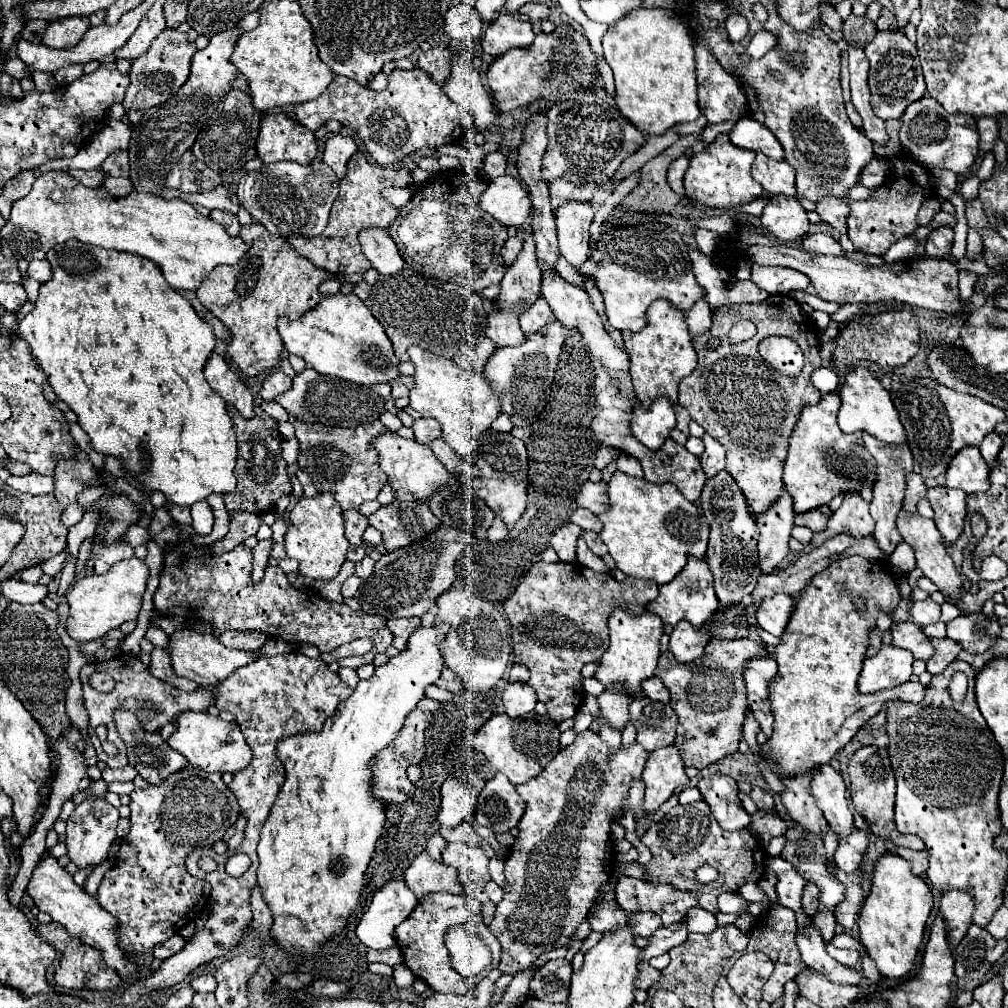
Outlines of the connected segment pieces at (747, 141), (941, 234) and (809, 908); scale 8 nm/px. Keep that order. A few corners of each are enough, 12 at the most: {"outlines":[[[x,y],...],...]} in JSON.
{"outlines":[[[739,119],[731,143],[777,161],[781,143],[765,125]],[[939,227],[927,237],[925,251],[930,257],[950,252],[953,229]],[[807,883],[803,891],[803,911],[815,915],[819,889]]]}

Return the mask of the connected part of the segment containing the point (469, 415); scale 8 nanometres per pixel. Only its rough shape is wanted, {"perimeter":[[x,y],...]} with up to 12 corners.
{"perimeter":[[421,347],[411,407],[475,459],[501,399],[485,375]]}

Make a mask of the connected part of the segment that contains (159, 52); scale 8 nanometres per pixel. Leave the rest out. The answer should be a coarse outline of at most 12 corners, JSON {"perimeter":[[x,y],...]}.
{"perimeter":[[165,29],[133,61],[123,107],[149,109],[189,77],[197,45]]}

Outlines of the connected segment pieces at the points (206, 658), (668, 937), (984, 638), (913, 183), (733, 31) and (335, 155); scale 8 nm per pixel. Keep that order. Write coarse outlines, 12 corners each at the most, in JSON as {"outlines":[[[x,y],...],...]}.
{"outlines":[[[175,631],[173,669],[201,687],[257,661],[213,633]],[[685,921],[657,929],[641,959],[685,943],[689,931]],[[963,613],[947,637],[969,653],[985,653],[999,639],[997,617]],[[887,121],[887,181],[851,203],[855,251],[885,255],[917,229],[929,173],[903,155],[899,121]],[[731,9],[725,29],[733,43],[745,39],[749,23]],[[349,133],[327,139],[323,161],[343,179],[357,153]]]}

